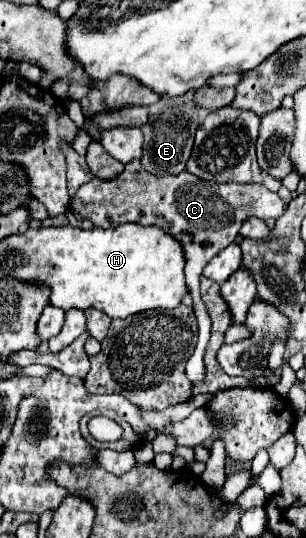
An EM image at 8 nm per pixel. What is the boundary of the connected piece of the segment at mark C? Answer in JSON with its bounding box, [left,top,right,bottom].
[70,160,286,298]

